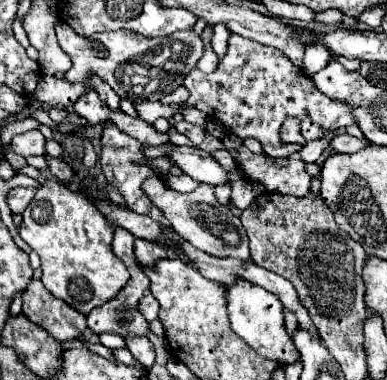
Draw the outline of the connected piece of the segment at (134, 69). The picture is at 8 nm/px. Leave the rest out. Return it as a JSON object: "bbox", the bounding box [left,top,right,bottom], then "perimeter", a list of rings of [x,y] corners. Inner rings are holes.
{"bbox":[55,21,203,101],"perimeter":[[[63,21],[57,23],[55,31],[59,45],[73,59],[71,71],[64,74],[67,81],[85,81],[91,65],[93,73],[107,81],[121,99],[131,101],[159,101],[163,95],[171,93],[183,83],[187,71],[191,71],[191,67],[195,67],[195,63],[203,55],[201,37],[195,31],[179,31],[175,35],[159,39],[149,39],[127,29],[81,37]]]}

